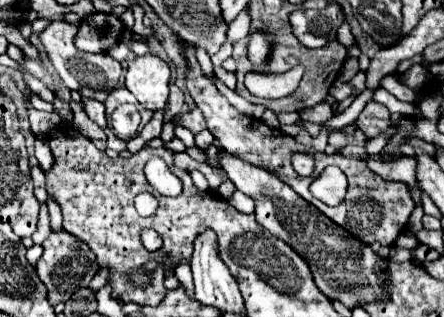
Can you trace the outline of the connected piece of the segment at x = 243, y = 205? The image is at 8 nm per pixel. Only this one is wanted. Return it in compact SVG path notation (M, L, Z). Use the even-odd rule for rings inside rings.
M235 191L233 197L229 199L229 203L241 213L251 213L251 209L255 209L255 203L247 195L243 195L241 191Z

